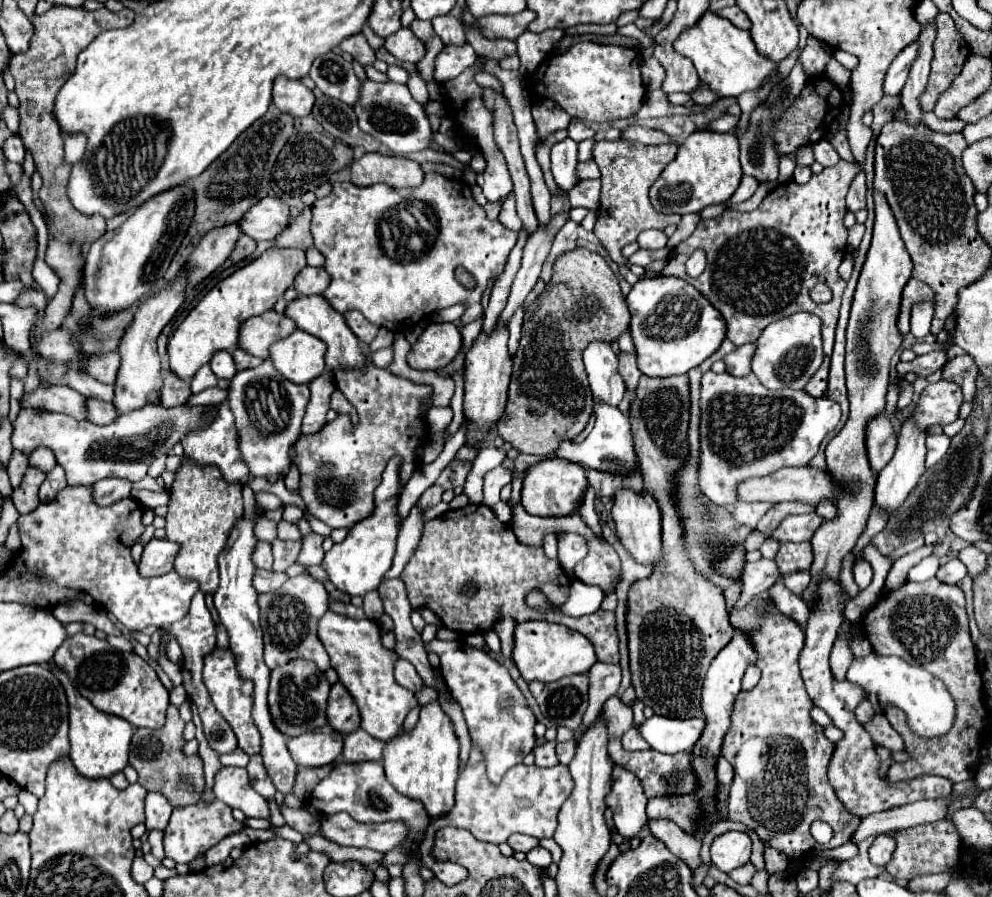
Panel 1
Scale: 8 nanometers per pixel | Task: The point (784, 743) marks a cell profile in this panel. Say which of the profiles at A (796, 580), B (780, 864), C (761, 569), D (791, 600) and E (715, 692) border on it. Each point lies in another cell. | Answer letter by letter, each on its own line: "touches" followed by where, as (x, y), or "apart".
A: apart
B: touches (778, 850)
C: touches (748, 603)
D: touches (788, 617)
E: touches (729, 722)

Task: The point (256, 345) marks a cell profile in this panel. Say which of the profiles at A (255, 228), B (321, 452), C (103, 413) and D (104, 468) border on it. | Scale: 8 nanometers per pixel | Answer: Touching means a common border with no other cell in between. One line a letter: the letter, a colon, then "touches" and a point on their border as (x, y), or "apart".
A: apart
B: apart
C: apart
D: apart

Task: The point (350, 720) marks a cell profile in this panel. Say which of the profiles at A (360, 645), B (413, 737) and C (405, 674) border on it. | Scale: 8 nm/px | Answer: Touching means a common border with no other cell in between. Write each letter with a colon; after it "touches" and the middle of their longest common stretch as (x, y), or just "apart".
A: touches (353, 700)
B: apart
C: apart

